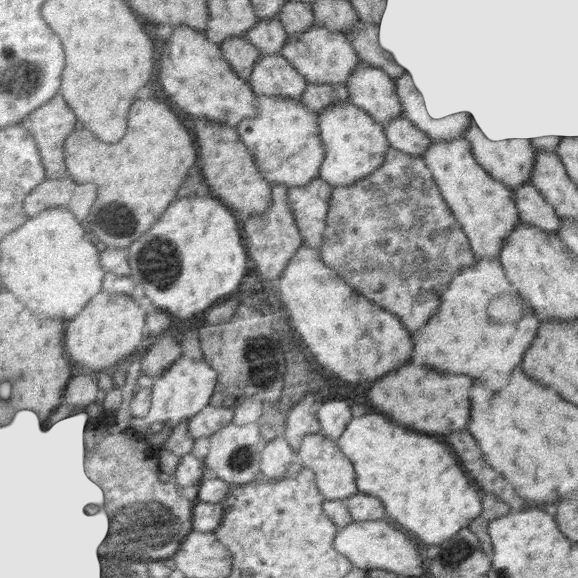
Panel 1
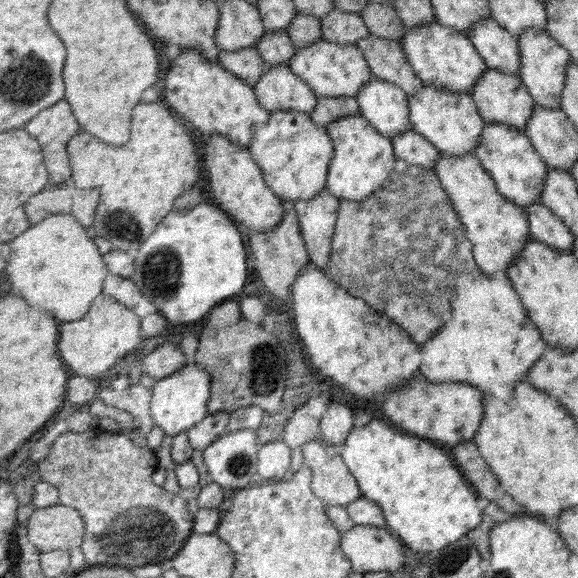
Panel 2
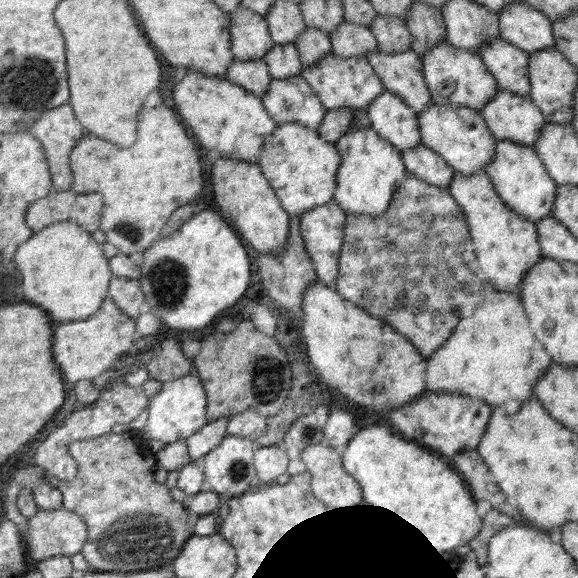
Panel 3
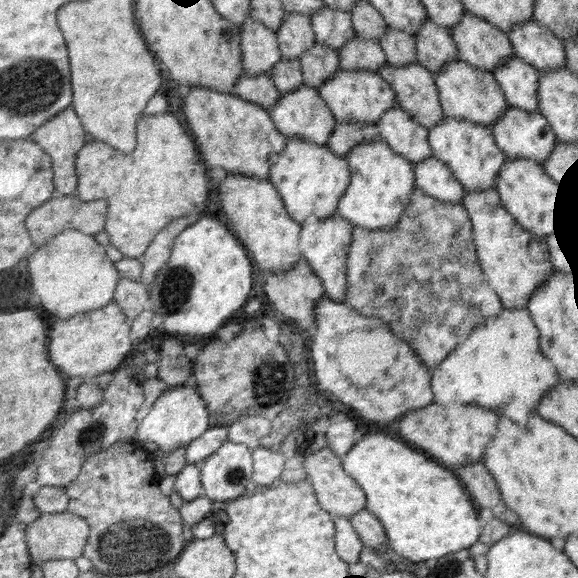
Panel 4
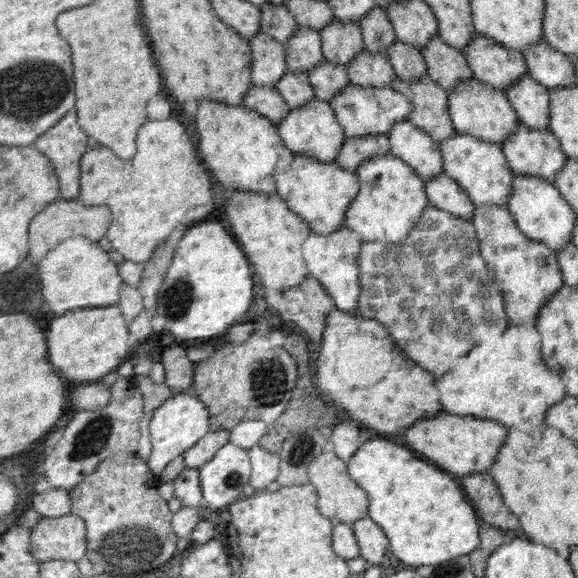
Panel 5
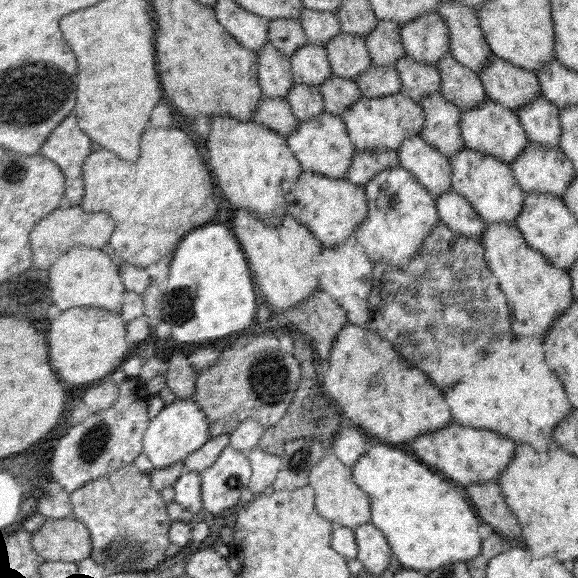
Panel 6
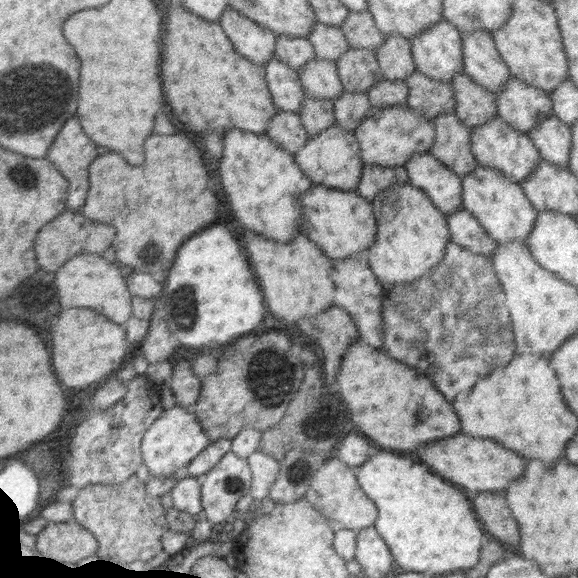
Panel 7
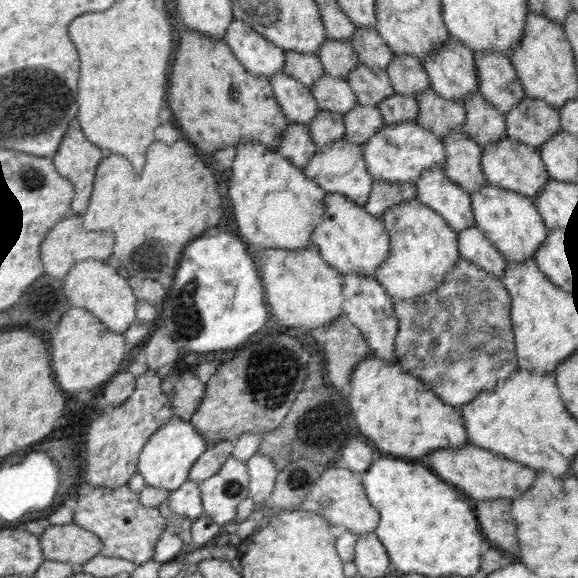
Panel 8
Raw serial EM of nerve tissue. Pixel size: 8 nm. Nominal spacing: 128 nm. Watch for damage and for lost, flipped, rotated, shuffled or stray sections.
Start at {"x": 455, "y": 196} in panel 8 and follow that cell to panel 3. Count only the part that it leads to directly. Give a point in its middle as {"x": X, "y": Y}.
{"x": 393, "y": 118}

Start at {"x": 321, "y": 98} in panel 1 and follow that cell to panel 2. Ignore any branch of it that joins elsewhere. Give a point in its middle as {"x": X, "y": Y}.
{"x": 329, "y": 109}

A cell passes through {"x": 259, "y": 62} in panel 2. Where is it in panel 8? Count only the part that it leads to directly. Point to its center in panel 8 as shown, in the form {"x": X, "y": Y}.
{"x": 296, "y": 143}

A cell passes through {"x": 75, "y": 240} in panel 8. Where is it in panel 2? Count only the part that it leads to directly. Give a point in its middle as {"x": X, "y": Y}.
{"x": 64, "y": 199}

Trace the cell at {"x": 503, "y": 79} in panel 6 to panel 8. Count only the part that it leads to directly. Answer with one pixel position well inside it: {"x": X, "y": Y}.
{"x": 533, "y": 123}

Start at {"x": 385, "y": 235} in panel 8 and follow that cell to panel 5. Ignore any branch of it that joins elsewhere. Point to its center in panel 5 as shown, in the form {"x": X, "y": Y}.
{"x": 320, "y": 192}

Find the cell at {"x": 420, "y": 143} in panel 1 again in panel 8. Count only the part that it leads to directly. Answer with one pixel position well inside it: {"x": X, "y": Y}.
{"x": 473, "y": 245}

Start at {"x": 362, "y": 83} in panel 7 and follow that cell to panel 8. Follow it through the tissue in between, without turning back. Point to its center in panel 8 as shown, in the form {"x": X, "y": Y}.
{"x": 372, "y": 85}

